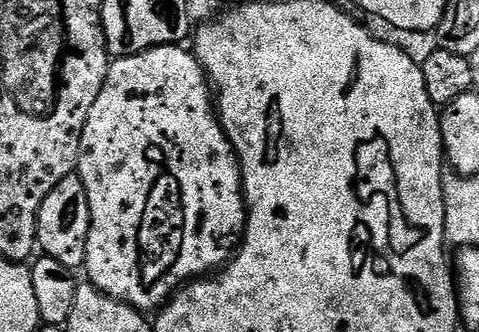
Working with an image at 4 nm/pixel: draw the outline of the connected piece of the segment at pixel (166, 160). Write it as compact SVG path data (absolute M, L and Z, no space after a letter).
M166 44L160 48L150 48L141 54L112 59L107 70L105 86L101 86L101 94L97 94L93 110L89 110L89 118L83 127L79 147L77 174L85 186L91 211L89 242L85 250L86 279L105 295L125 302L144 314L150 313L150 308L162 308L168 297L178 292L181 286L222 269L230 261L237 245L243 239L243 232L247 229L247 202L243 195L243 174L239 170L239 157L236 156L223 125L219 123L217 108L213 103L213 88L207 74L199 64L194 51L187 49L186 52L185 49L186 47L177 44Z

